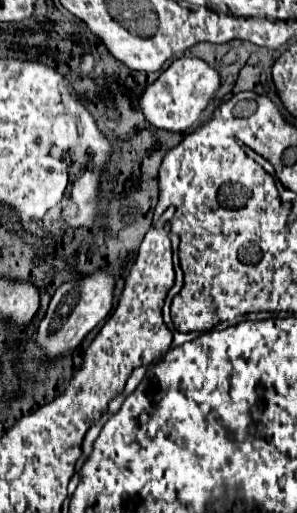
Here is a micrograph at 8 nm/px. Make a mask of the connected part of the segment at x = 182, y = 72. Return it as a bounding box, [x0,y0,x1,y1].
[140,56,220,132]

